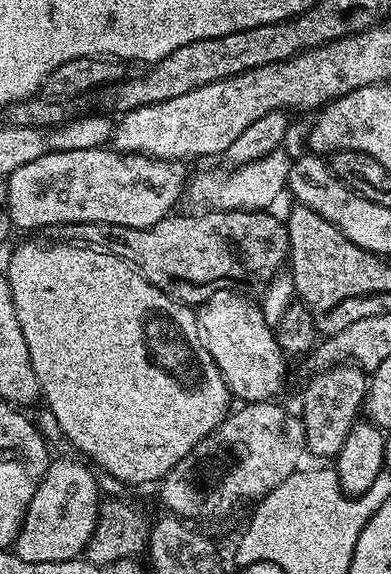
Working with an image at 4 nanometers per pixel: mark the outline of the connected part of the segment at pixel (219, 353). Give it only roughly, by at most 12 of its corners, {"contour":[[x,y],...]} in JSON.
{"contour":[[215,288],[197,332],[239,402],[271,400],[287,354],[261,308]]}

